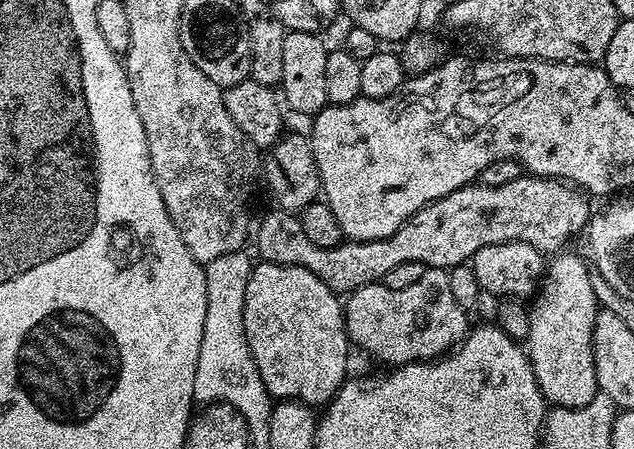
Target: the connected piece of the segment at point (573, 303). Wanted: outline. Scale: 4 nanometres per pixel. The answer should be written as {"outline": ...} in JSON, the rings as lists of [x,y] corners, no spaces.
{"outline":[[[564,251],[553,256],[551,258],[553,259],[552,263],[550,264],[549,262],[545,268],[543,280],[540,284],[539,291],[535,294],[530,310],[529,321],[531,322],[531,328],[529,329],[529,337],[526,340],[526,352],[530,358],[530,364],[533,367],[533,375],[536,377],[537,384],[540,385],[541,393],[545,397],[547,404],[560,408],[583,408],[584,405],[588,405],[589,401],[592,401],[596,394],[599,394],[595,369],[594,331],[595,317],[598,316],[600,308],[598,306],[598,299],[595,296],[595,290],[592,289],[592,271],[589,264],[587,263],[586,265],[582,258],[574,253],[568,252],[569,251]]]}

